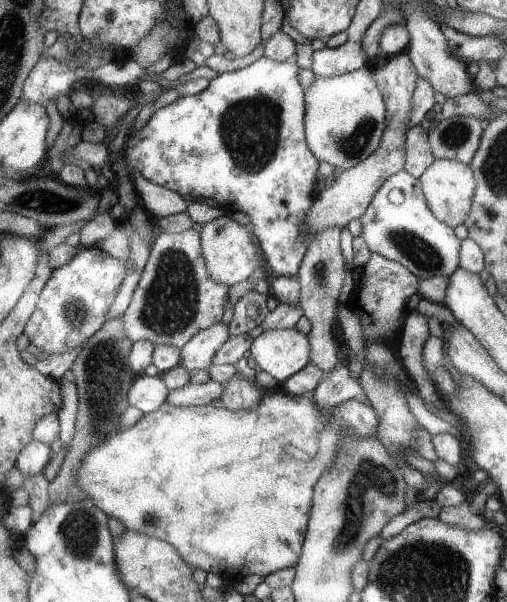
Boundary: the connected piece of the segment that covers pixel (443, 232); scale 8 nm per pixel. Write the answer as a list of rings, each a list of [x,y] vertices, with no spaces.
[[[406,169],[391,176],[372,199],[363,220],[363,240],[373,253],[408,267],[418,278],[452,276],[461,267],[463,241],[453,227],[440,222],[424,194],[422,181]]]

